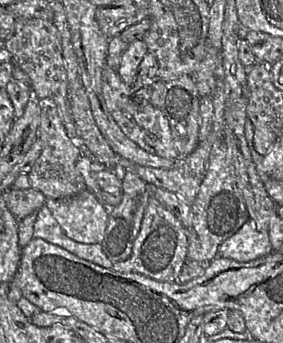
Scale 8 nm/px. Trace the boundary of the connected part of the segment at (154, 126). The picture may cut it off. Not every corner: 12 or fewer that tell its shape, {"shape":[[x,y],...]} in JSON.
{"shape":[[108,65],[101,108],[126,137],[167,159],[183,156],[169,122],[151,103],[135,105]]}

